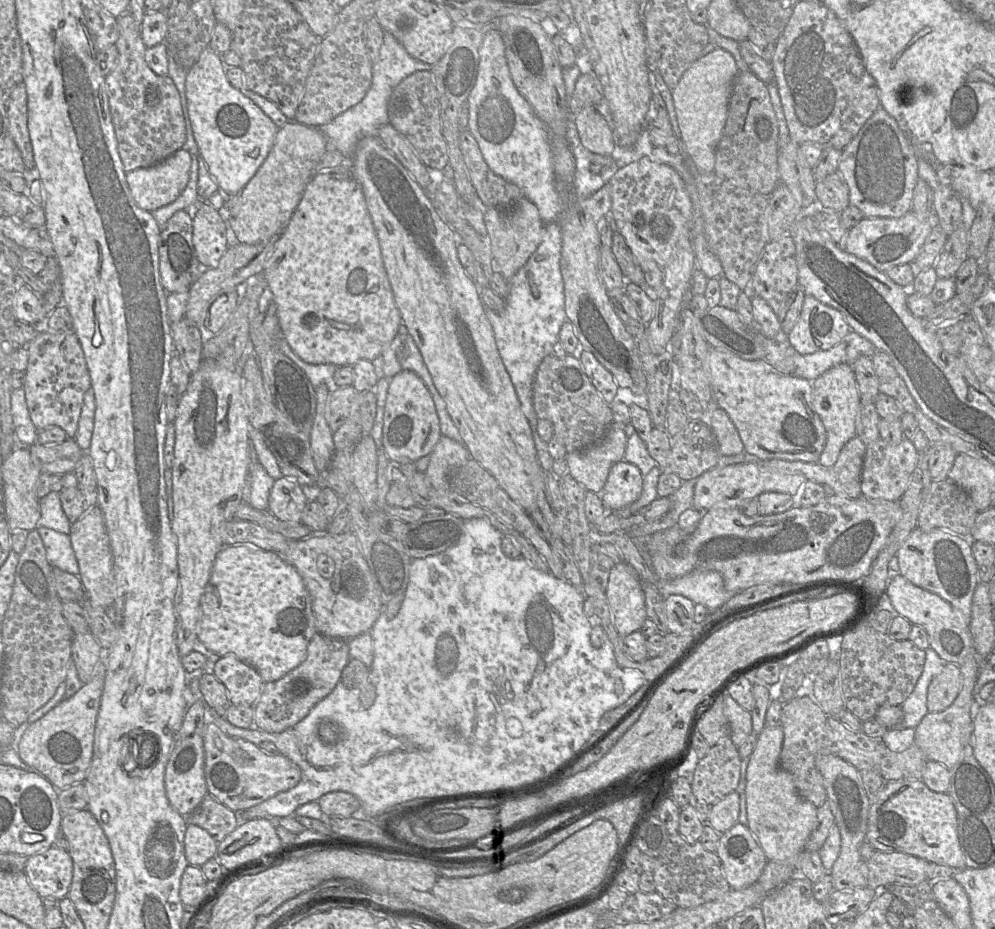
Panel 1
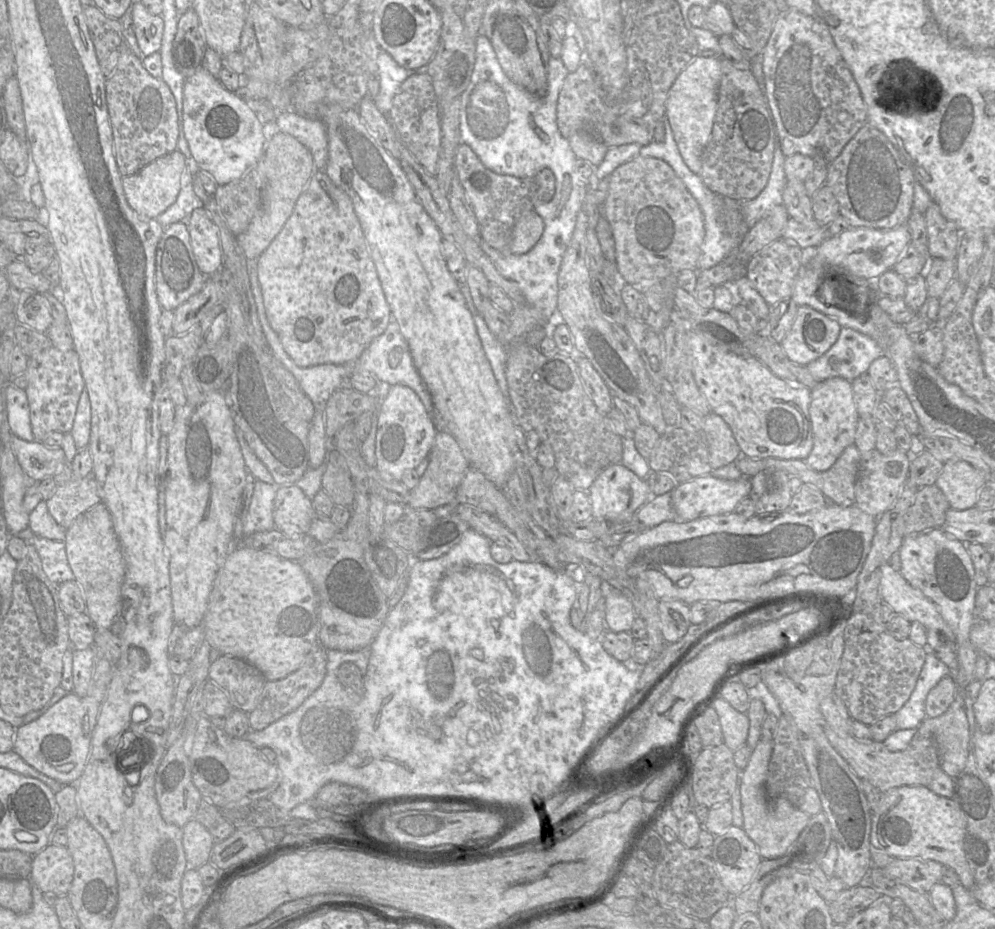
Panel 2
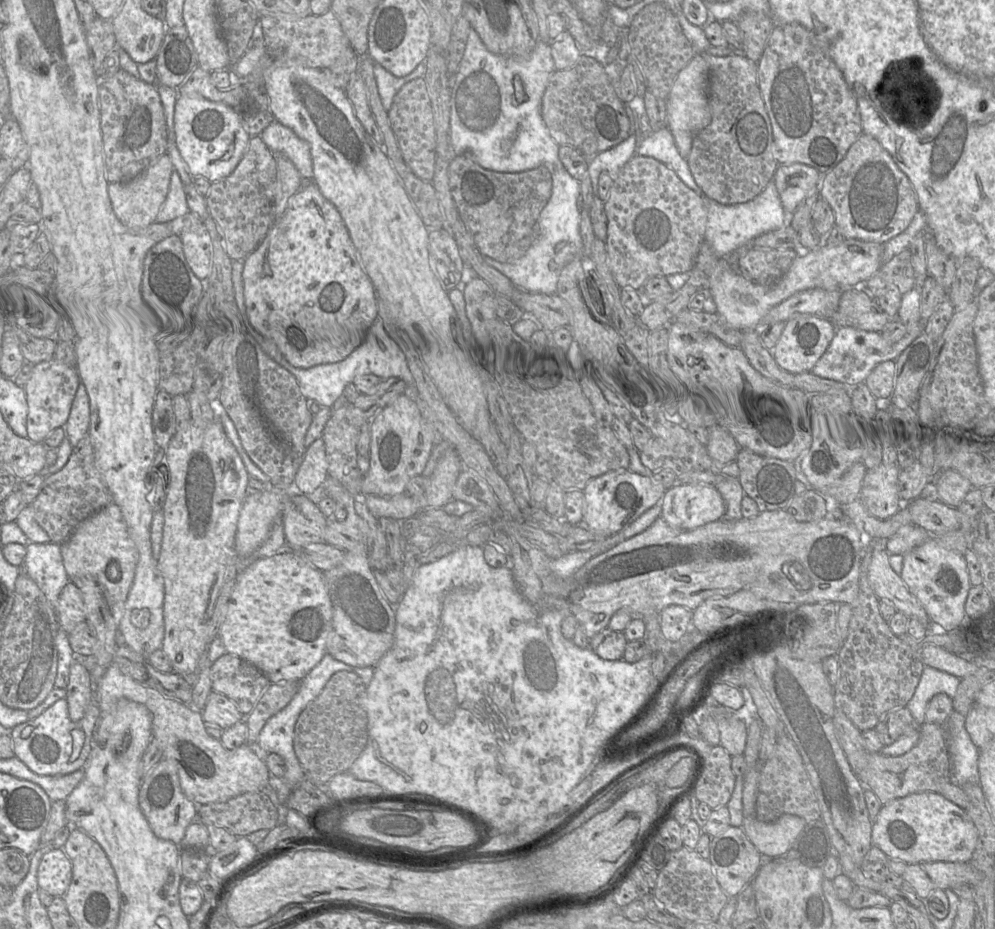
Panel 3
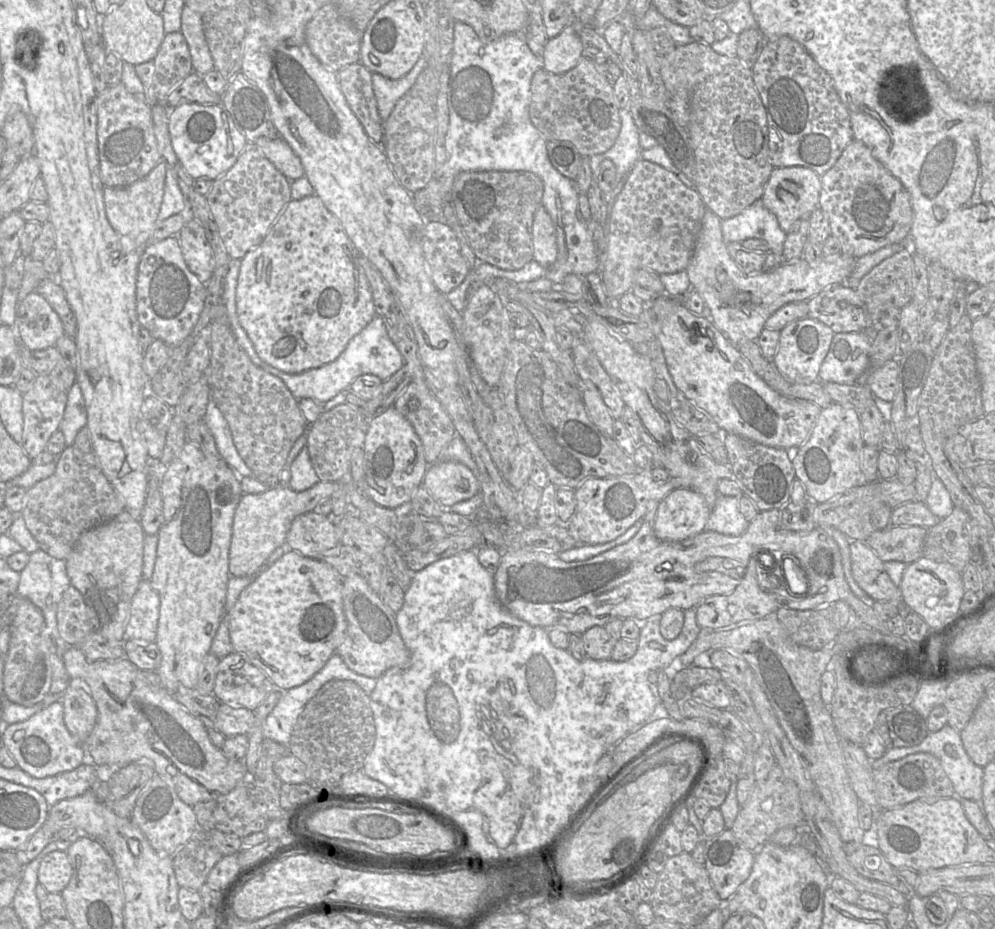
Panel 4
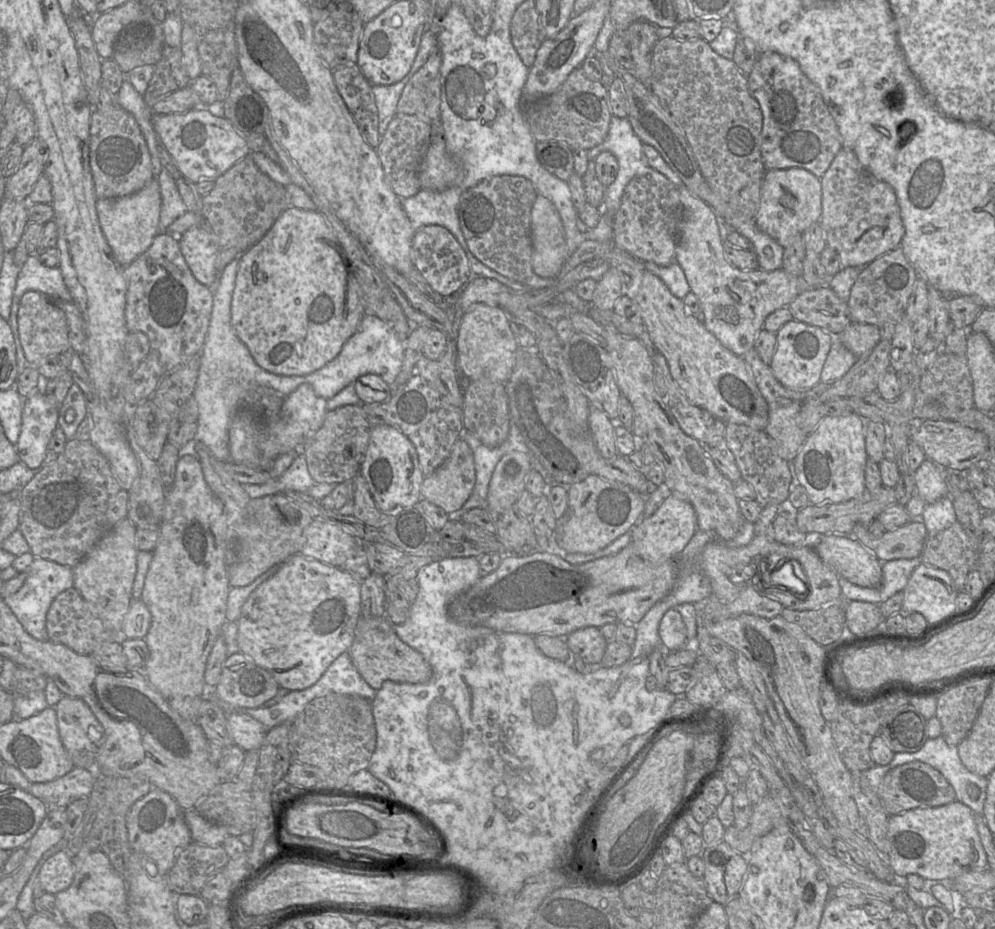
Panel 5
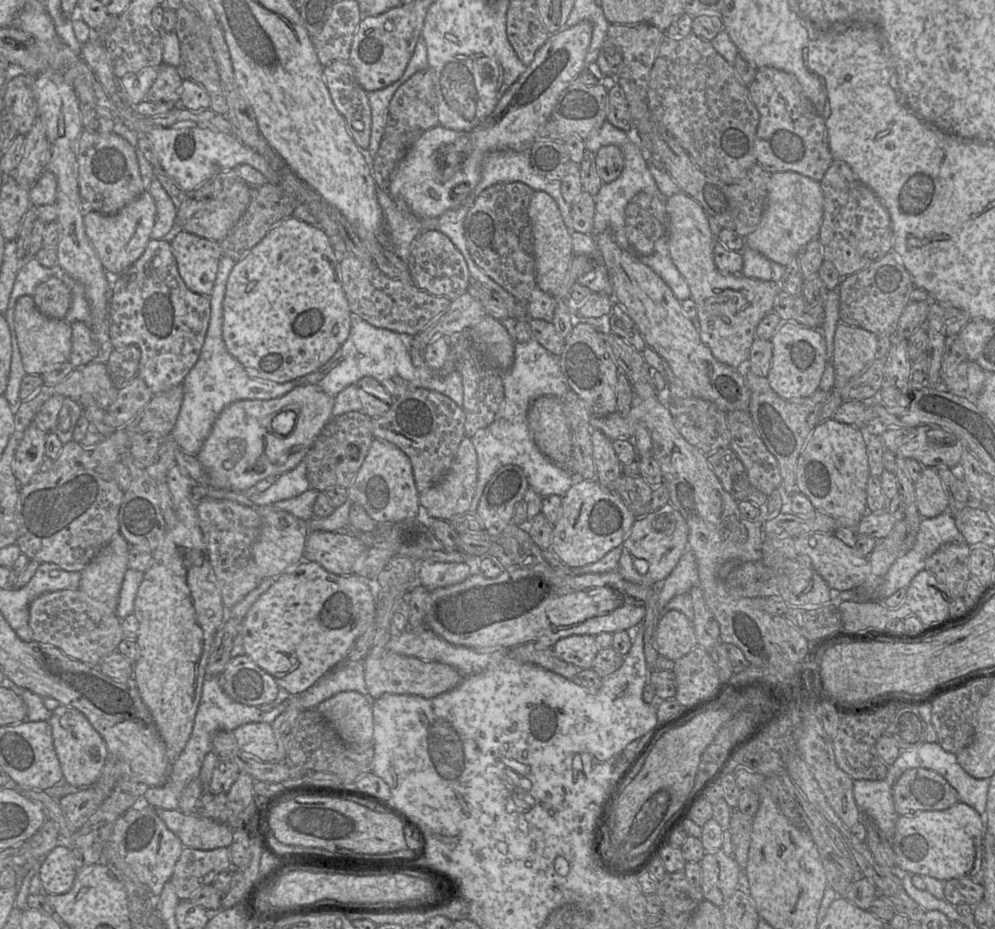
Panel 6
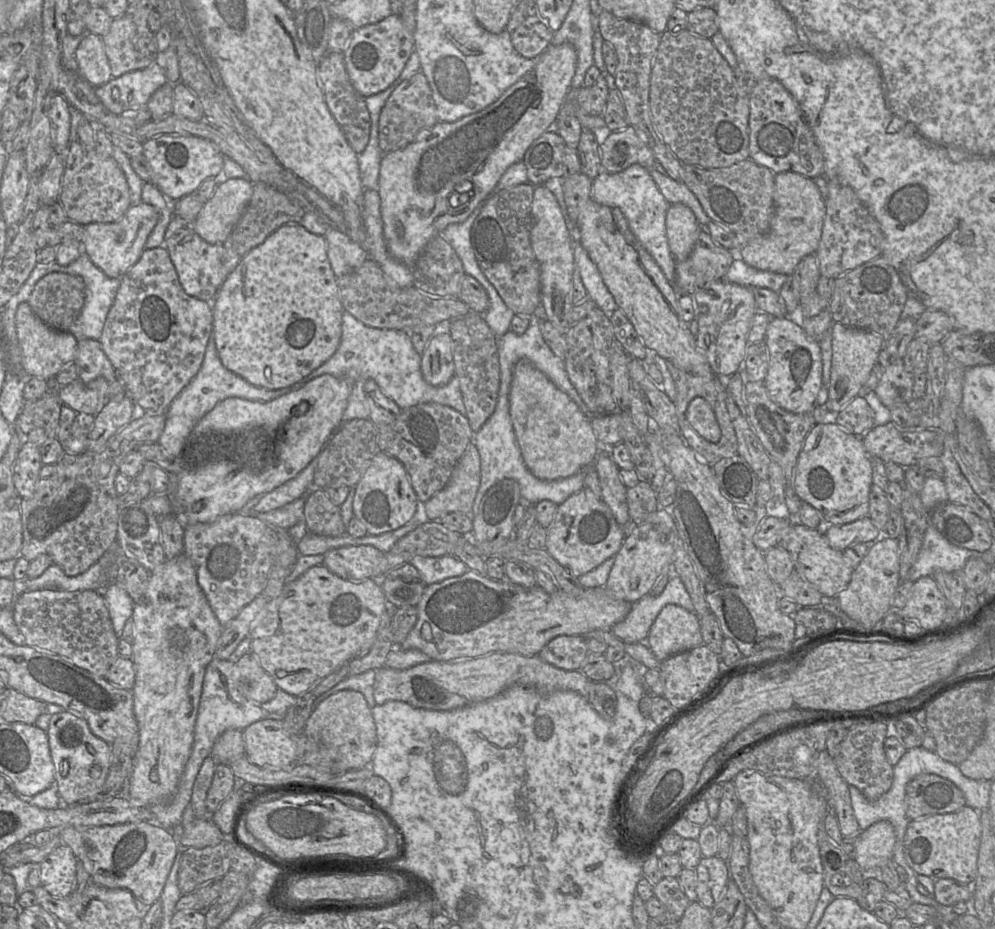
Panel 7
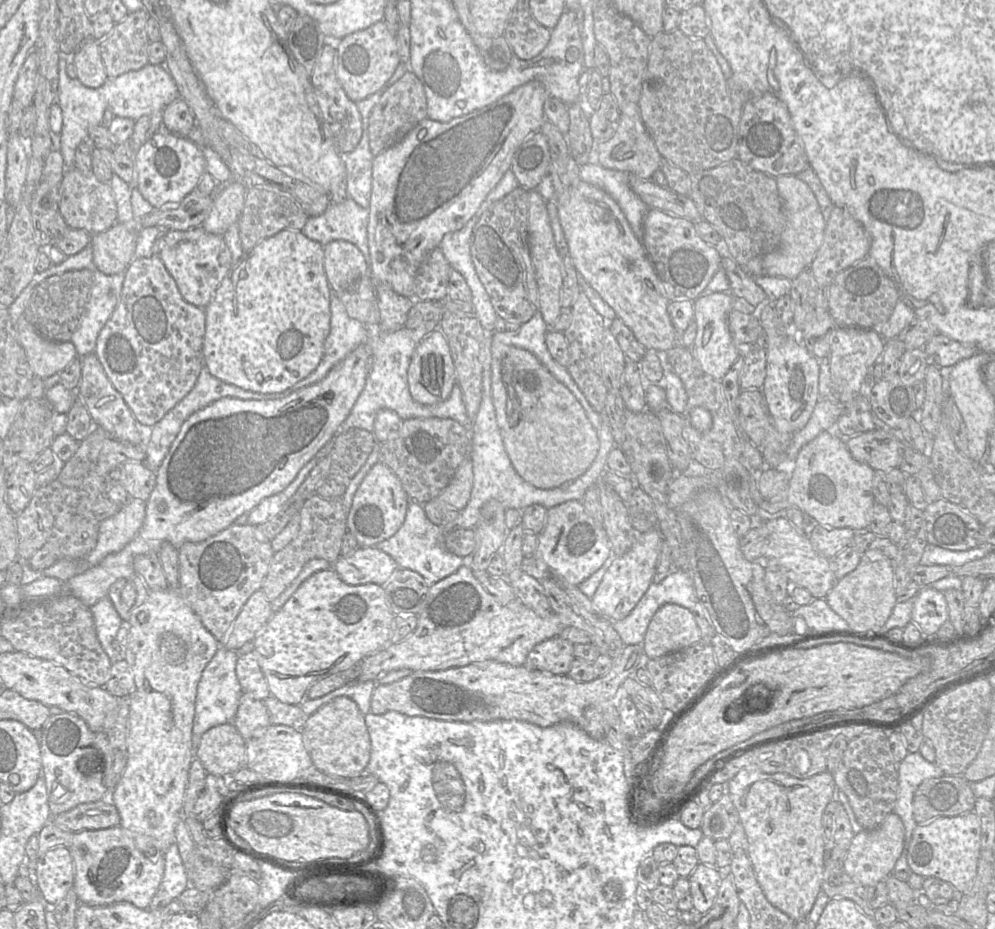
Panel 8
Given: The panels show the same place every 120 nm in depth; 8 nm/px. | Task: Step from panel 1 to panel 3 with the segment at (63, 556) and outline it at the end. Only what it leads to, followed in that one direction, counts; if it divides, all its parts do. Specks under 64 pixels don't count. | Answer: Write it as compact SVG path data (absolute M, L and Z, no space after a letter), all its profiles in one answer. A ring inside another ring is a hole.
M29 542L20 568L37 584L57 616L60 593L70 581L63 565L60 545Z

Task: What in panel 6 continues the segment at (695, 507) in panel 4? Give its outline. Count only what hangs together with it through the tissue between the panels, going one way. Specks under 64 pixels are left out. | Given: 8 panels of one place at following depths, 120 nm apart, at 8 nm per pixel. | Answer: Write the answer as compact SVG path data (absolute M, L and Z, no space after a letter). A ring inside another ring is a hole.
M669 502L636 519L622 543L618 572L628 582L652 586L661 584L688 548L689 527L681 513Z

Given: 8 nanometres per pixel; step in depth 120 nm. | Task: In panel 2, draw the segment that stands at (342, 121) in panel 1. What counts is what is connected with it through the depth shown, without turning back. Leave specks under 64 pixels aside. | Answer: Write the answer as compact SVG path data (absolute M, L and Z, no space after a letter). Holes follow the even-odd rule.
M381 48L377 57L377 65L380 87L374 104L380 113L388 117L393 98L402 82L414 74L426 73L427 66L415 70L403 68ZM294 111L277 112L275 124L280 132L295 137L312 154L314 171L325 168L328 159L327 129L320 119L298 115Z

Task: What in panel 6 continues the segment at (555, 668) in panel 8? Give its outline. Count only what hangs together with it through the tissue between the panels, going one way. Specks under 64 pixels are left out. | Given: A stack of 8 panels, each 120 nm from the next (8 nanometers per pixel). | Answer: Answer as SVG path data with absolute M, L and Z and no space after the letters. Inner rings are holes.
M571 635L558 640L552 647L554 655L578 669L592 667L599 649L591 635Z

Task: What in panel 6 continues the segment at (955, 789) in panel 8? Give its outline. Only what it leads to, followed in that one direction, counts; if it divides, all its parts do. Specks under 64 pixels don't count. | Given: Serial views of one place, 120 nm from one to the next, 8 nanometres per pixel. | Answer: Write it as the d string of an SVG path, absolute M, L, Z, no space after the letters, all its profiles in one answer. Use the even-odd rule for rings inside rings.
M927 768L905 771L892 787L892 798L900 816L924 810L945 810L959 802L958 793L950 783Z

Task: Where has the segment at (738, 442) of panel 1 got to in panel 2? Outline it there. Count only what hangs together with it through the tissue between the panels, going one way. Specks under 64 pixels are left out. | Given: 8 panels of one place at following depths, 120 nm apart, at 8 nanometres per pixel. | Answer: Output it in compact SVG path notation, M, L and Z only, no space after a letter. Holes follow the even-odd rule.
M710 412L703 418L702 433L709 451L713 470L737 460L740 448L729 425L719 415Z

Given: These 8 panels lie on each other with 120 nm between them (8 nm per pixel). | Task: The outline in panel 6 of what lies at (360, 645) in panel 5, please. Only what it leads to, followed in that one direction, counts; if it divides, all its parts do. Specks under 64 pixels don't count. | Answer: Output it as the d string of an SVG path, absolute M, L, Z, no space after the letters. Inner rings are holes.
M373 648L363 660L365 683L374 699L385 693L434 698L456 688L462 681L460 673L450 665L399 655L386 648Z

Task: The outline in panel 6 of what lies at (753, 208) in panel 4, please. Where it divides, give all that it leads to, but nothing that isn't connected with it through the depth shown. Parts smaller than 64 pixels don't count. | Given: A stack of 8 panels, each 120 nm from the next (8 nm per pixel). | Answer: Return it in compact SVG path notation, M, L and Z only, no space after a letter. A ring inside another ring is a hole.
M748 247L742 249L743 267L741 275L764 281L781 282L785 267L767 259L759 252Z

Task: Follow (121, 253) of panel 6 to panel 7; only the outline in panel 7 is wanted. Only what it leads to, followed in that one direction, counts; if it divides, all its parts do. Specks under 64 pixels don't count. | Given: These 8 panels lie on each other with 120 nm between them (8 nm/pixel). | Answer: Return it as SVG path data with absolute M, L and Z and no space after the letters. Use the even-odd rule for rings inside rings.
M146 203L131 205L126 213L113 223L91 223L84 226L82 251L92 263L109 278L122 278L132 268L143 251L151 232L159 220L159 212Z

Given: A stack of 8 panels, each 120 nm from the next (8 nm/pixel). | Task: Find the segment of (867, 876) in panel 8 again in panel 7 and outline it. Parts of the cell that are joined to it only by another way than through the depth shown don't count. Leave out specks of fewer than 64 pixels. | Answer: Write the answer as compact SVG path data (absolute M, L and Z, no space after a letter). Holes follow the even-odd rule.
M880 820L859 834L854 860L865 871L884 866L892 859L895 829L888 820Z

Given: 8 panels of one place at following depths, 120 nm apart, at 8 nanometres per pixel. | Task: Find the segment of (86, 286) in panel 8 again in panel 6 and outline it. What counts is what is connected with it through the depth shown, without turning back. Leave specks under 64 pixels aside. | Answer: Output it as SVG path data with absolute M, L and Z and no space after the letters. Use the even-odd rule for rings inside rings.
M56 277L40 283L32 297L37 309L53 319L64 319L71 306L69 288Z

